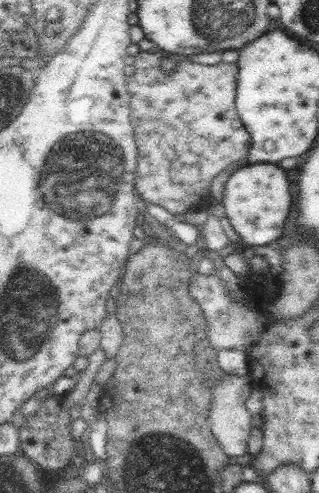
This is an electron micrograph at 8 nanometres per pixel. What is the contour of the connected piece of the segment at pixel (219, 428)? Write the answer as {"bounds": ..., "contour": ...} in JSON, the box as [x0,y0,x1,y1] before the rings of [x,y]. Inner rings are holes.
{"bounds":[209,374,257,457],"contour":[[[236,374],[226,375],[226,379],[222,379],[216,385],[216,389],[212,387],[214,401],[212,401],[209,419],[212,423],[211,432],[229,457],[244,455],[249,450],[250,441],[257,438],[257,433],[252,426],[252,416],[245,406],[252,390],[251,379],[245,376],[236,376]]]}

